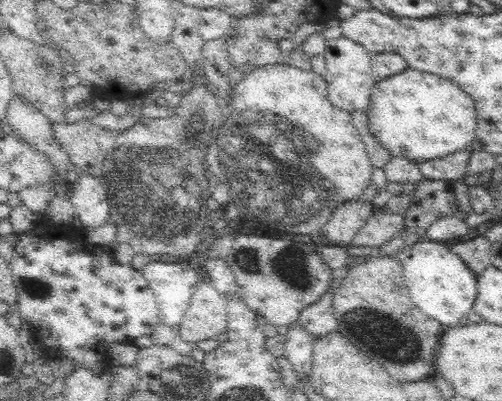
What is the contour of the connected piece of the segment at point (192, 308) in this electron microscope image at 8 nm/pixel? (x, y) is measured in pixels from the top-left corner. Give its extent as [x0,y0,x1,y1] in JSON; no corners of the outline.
[178,282,227,343]

